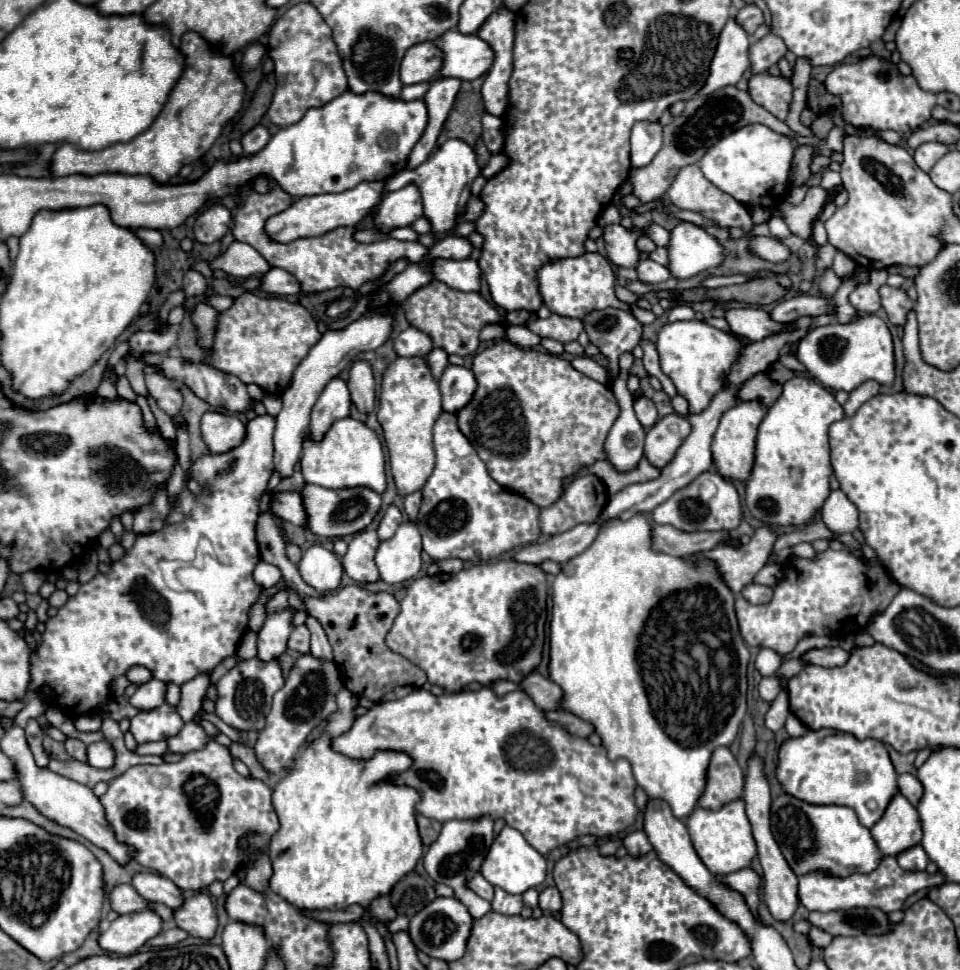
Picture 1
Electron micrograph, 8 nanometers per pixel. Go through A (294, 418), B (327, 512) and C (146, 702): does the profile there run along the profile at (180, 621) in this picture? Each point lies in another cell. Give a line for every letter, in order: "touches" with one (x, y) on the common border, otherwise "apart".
A: touches (272, 445)
B: apart
C: touches (160, 680)

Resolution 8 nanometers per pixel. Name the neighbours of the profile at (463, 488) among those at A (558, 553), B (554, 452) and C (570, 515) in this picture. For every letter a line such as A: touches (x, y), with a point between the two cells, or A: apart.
A: touches (526, 544)
B: touches (487, 467)
C: touches (538, 522)

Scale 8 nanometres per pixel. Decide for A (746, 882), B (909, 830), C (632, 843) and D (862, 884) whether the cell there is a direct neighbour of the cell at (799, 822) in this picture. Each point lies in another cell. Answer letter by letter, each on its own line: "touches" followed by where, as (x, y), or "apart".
A: apart
B: touches (875, 843)
C: apart
D: touches (840, 876)

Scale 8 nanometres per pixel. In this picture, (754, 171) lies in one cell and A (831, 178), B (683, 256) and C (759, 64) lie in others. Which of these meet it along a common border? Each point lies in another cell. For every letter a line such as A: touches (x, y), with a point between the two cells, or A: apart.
A: apart
B: apart
C: apart

